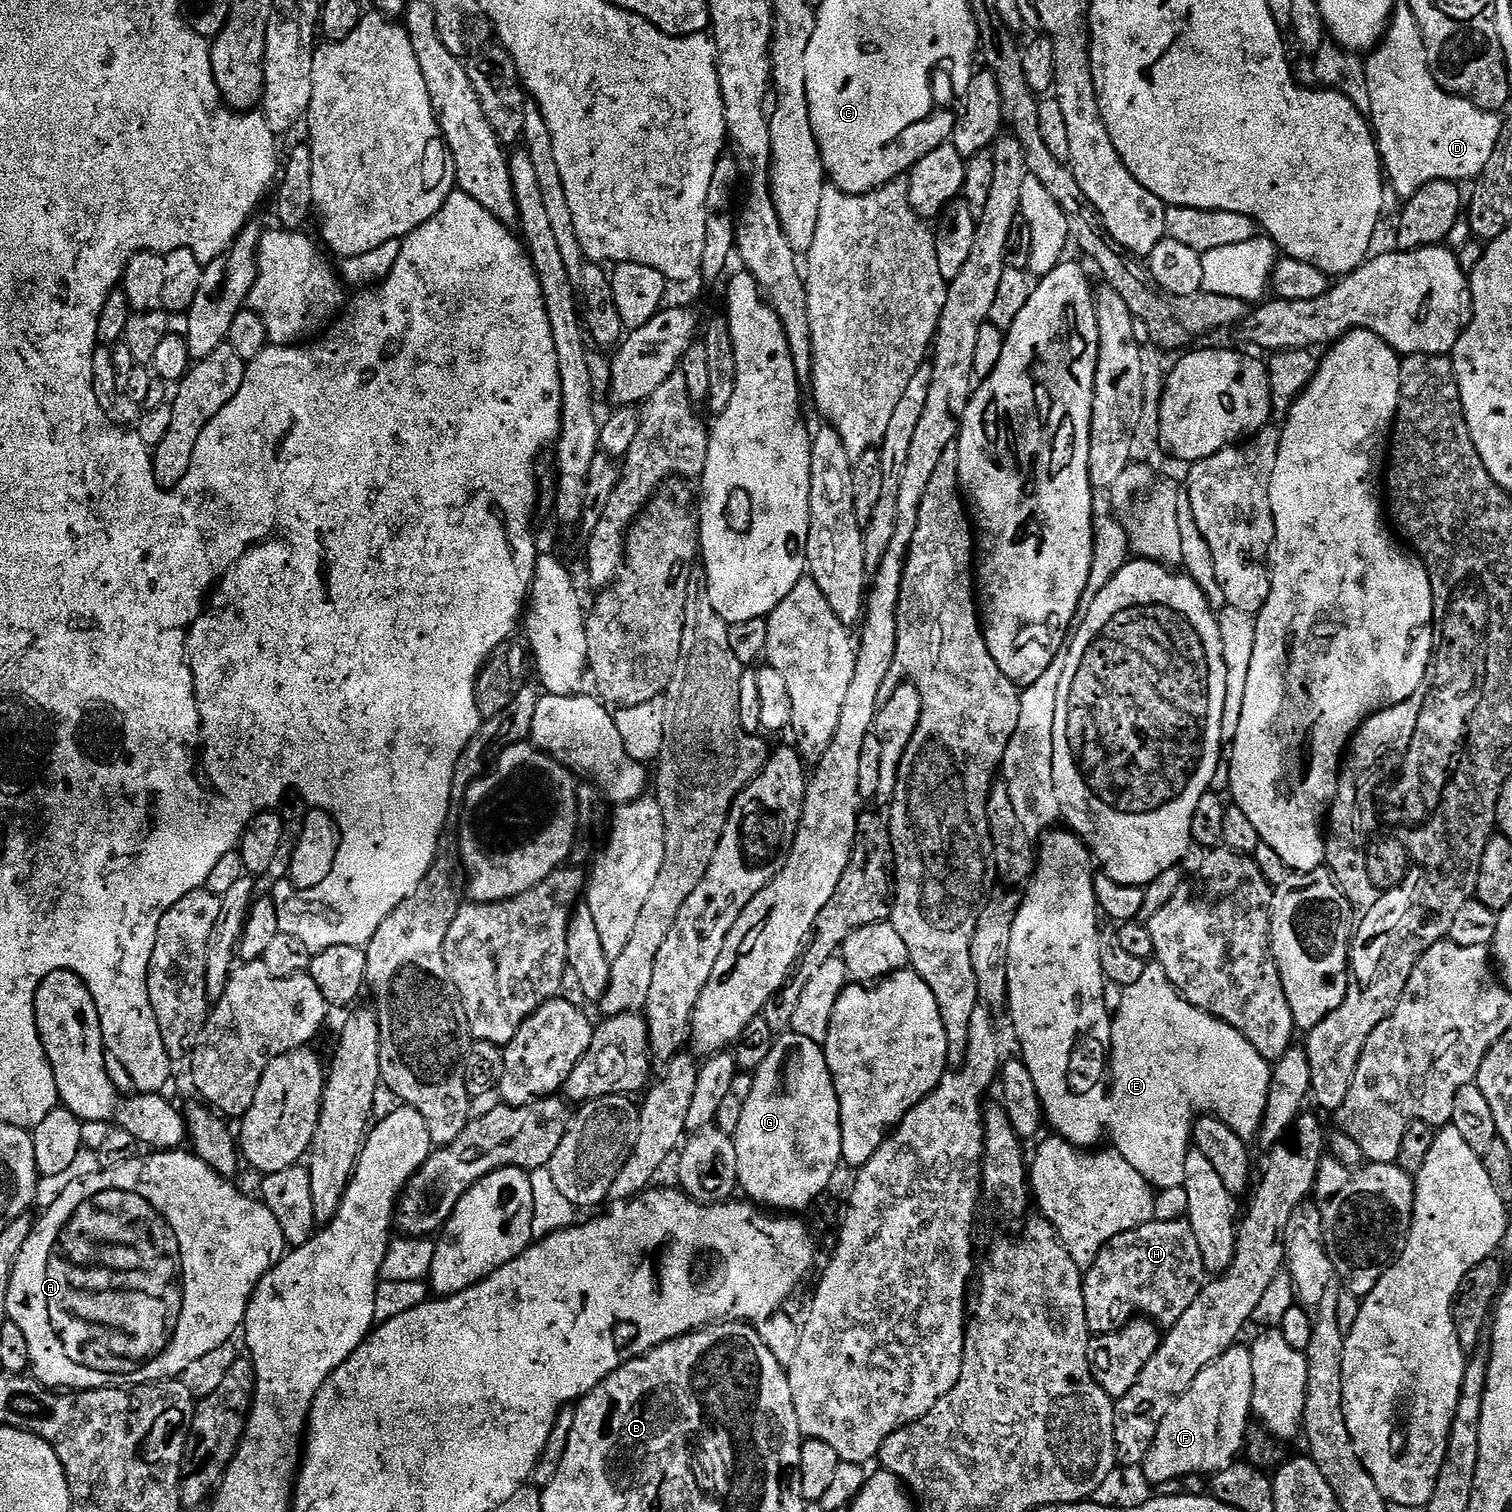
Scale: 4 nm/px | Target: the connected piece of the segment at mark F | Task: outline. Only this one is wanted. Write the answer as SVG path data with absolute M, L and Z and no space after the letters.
M1251 1347L1226 1350L1190 1386L1190 1390L1162 1418L1158 1434L1146 1454L1142 1471L1152 1484L1183 1481L1190 1476L1211 1477L1237 1463L1250 1435L1248 1419L1253 1419L1254 1362Z

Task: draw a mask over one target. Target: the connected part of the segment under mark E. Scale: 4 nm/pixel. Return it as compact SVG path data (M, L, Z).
M1149 963L1142 978L1134 986L1123 989L1119 995L1121 995L1120 1005L1117 1008L1115 1005L1112 1021L1110 1103L1106 1108L1106 1132L1109 1137L1112 1135L1111 1147L1118 1154L1122 1154L1122 1158L1126 1158L1126 1162L1130 1162L1130 1166L1134 1166L1134 1170L1138 1170L1138 1174L1142 1174L1142 1178L1146 1178L1146 1182L1152 1185L1153 1189L1178 1188L1188 1177L1186 1158L1189 1148L1194 1144L1194 1129L1199 1117L1214 1116L1217 1120L1226 1122L1226 1126L1230 1126L1230 1130L1234 1130L1234 1134L1244 1137L1245 1141L1252 1142L1259 1137L1268 1105L1268 1091L1272 1086L1272 1068L1269 1061L1264 1060L1262 1054L1258 1054L1258 1050L1254 1050L1254 1046L1250 1046L1250 1042L1246 1042L1246 1038L1242 1038L1242 1034L1238 1034L1238 1030L1234 1030L1234 1026L1230 1026L1218 1018L1198 1010L1198 1006L1186 1002L1186 998L1172 985L1170 978L1166 978L1166 970L1162 970L1160 964Z

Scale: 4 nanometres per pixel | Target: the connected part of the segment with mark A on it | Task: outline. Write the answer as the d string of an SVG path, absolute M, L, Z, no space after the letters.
M156 1150L147 1156L141 1154L136 1159L126 1162L117 1168L105 1168L99 1170L89 1177L75 1181L72 1186L68 1186L63 1191L62 1196L58 1198L49 1208L43 1209L41 1220L35 1221L30 1238L26 1238L26 1246L22 1246L22 1254L18 1254L18 1262L14 1266L14 1274L10 1278L10 1294L8 1295L8 1319L16 1323L21 1329L22 1334L26 1337L26 1343L30 1345L30 1358L32 1359L31 1371L34 1373L35 1379L41 1384L45 1384L53 1390L91 1390L94 1388L110 1388L113 1386L141 1386L151 1384L161 1380L170 1380L173 1378L183 1377L186 1366L190 1366L190 1362L198 1362L198 1358L202 1358L202 1354L210 1354L210 1350L218 1350L218 1346L229 1343L233 1339L232 1335L241 1331L244 1323L244 1315L248 1309L250 1298L254 1294L254 1290L260 1287L260 1279L267 1276L277 1263L284 1259L286 1255L286 1245L284 1243L284 1235L282 1234L282 1226L278 1226L278 1218L274 1218L274 1214L259 1199L251 1200L248 1196L243 1196L238 1189L232 1185L231 1179L220 1176L210 1166L206 1166L206 1162L202 1162L195 1154L188 1150Z

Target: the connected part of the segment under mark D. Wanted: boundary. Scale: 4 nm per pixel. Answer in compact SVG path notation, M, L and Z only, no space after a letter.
M1397 7L1392 13L1392 23L1389 24L1383 40L1367 57L1366 67L1372 106L1370 123L1391 191L1393 188L1401 198L1407 198L1435 180L1476 180L1483 173L1486 162L1490 162L1490 154L1494 154L1494 146L1498 146L1498 138L1504 129L1501 113L1479 108L1471 100L1465 100L1463 96L1453 96L1451 92L1438 86L1428 65L1424 35L1419 28L1418 18L1409 7Z

